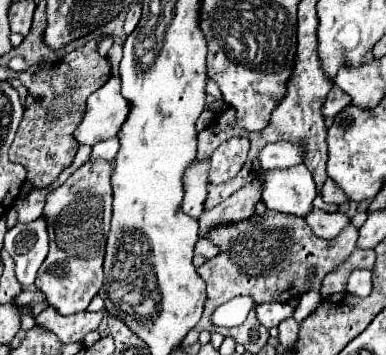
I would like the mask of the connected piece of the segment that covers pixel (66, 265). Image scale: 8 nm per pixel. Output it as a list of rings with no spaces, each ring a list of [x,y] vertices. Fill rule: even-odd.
[[[87,161],[61,187],[47,195],[43,215],[49,223],[49,255],[37,273],[35,287],[45,293],[51,307],[61,315],[85,311],[103,285],[105,243],[111,225],[111,163]]]

